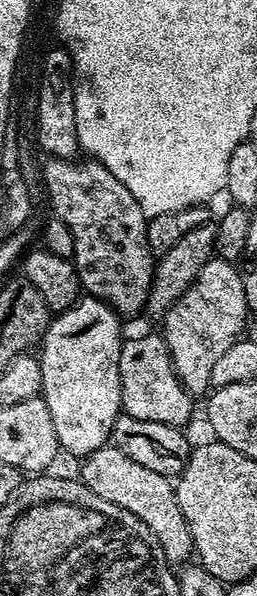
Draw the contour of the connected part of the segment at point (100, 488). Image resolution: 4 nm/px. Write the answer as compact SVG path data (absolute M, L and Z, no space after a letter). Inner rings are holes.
M113 446L96 450L85 457L81 464L82 484L88 486L92 494L104 498L104 502L112 502L128 510L128 514L136 514L136 518L140 518L140 522L144 522L144 526L148 526L148 530L156 534L156 542L160 542L167 564L182 566L189 561L186 559L194 552L194 539L188 522L184 522L184 514L180 514L180 506L174 493L175 485L171 477L156 474L156 470L148 470L140 466L140 462L132 462L128 454Z

